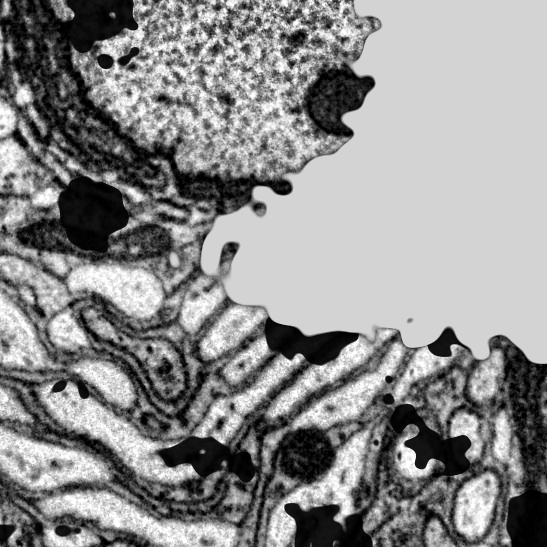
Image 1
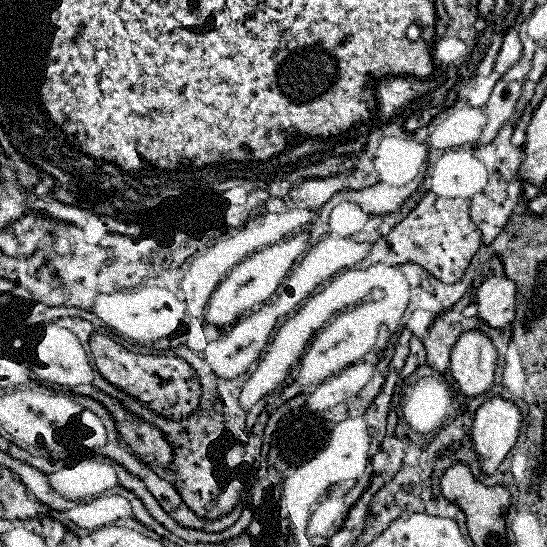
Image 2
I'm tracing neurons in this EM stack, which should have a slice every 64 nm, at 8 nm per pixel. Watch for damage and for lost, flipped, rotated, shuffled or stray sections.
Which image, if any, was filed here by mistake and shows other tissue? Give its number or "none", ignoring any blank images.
none

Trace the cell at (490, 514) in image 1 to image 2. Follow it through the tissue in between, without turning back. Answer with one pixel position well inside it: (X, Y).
(497, 423)

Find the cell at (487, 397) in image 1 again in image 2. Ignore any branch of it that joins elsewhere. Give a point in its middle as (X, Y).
(496, 297)

